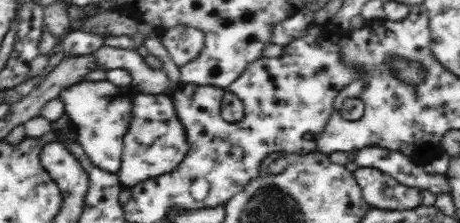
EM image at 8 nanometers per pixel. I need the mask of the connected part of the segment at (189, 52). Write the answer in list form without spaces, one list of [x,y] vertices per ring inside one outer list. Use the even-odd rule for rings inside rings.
[[[174,25],[165,29],[162,35],[163,48],[167,50],[174,64],[180,69],[193,61],[204,49],[206,34],[196,26]]]

